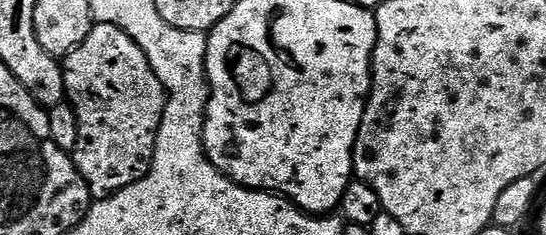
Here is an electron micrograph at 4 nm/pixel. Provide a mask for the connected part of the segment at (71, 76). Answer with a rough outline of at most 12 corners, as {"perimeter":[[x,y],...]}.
{"perimeter":[[119,27],[63,59],[90,198],[143,179],[165,89]]}

